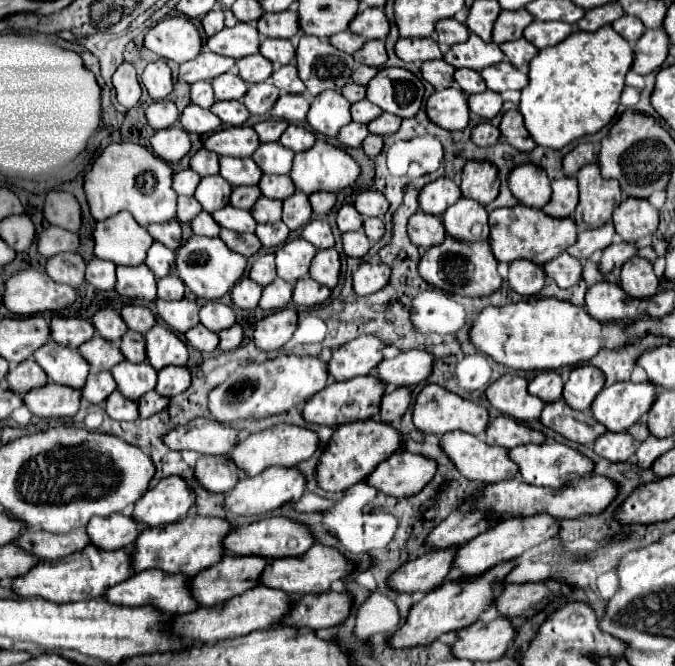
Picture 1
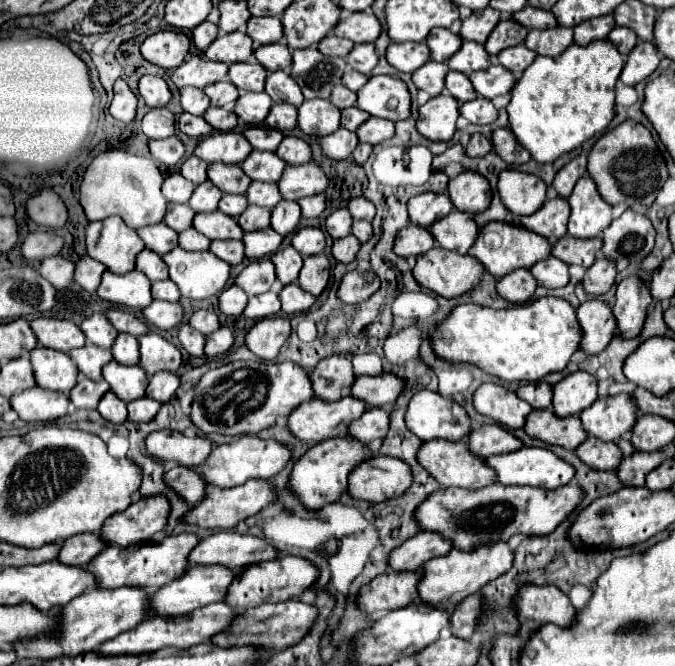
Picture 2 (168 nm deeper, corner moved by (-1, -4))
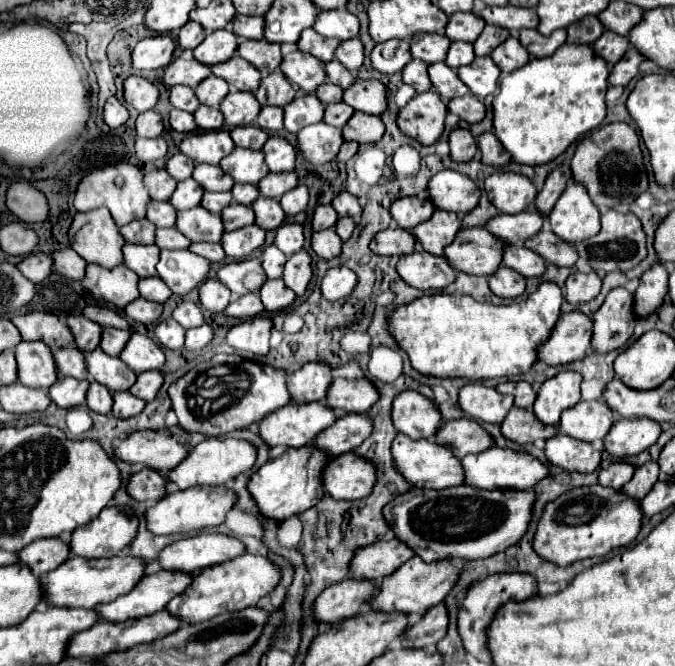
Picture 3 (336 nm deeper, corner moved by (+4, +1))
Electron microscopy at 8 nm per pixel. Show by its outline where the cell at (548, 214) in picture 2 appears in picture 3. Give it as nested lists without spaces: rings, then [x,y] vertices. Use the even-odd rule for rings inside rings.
[[[534,209],[516,215],[496,215],[484,227],[504,243],[524,243],[528,237],[536,235],[542,227],[544,217]]]

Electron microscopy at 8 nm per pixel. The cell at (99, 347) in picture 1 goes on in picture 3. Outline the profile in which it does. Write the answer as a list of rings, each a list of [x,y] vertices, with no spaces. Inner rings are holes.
[[[74,345],[56,349],[56,351],[52,351],[52,355],[56,359],[58,375],[74,377],[74,379],[86,379],[88,377],[86,363],[84,363],[84,353],[78,351]]]

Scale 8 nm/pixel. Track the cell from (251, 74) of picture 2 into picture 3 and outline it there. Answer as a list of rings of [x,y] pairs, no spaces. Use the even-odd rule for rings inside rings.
[[[238,55],[214,65],[212,73],[216,77],[222,77],[236,91],[256,91],[256,87],[260,85],[260,71],[256,71],[256,67],[252,67]]]

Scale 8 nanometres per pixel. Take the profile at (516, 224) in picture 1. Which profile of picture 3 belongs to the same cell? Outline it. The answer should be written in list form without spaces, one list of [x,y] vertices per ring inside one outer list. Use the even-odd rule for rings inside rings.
[[[484,227],[460,231],[456,239],[444,249],[444,257],[452,269],[468,275],[492,275],[502,263],[504,241],[488,235]]]

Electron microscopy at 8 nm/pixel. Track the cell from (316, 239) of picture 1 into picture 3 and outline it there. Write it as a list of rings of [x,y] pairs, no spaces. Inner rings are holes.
[[[286,223],[286,225],[282,225],[282,227],[276,231],[274,245],[276,245],[282,253],[286,253],[286,255],[292,255],[292,253],[300,251],[302,245],[304,245],[302,225],[298,225],[298,223]]]

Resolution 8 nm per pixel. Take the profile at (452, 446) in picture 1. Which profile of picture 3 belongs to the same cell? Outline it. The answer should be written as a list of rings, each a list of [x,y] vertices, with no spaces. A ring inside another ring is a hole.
[[[398,433],[396,439],[392,441],[392,459],[396,463],[396,469],[400,469],[402,477],[412,483],[414,487],[420,489],[446,489],[446,487],[454,487],[454,485],[462,485],[464,483],[464,473],[460,471],[460,459],[456,459],[452,455],[452,451],[448,451],[448,447],[444,445],[436,445],[436,441],[432,439],[418,439],[412,441],[406,435]]]

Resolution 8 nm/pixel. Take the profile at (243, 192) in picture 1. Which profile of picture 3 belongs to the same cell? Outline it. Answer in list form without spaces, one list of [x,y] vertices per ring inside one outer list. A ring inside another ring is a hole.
[[[206,193],[200,201],[200,205],[204,209],[208,209],[210,213],[222,213],[224,207],[228,207],[232,203],[232,195],[230,193]]]

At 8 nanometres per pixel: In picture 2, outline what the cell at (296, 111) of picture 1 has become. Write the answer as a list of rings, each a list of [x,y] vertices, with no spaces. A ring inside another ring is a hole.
[[[275,104],[265,122],[269,128],[291,132],[293,128],[297,128],[297,108],[291,104]]]

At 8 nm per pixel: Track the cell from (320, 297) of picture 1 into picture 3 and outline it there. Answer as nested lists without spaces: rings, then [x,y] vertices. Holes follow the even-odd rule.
[[[274,279],[274,281],[266,281],[260,287],[260,299],[268,313],[276,313],[288,307],[296,299],[296,295],[288,291],[288,287],[284,287],[282,279]]]

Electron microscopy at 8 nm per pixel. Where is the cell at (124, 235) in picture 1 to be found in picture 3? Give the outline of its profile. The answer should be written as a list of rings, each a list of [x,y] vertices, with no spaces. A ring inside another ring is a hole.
[[[108,209],[76,213],[70,225],[70,245],[88,263],[112,269],[122,263],[124,237],[120,235]]]

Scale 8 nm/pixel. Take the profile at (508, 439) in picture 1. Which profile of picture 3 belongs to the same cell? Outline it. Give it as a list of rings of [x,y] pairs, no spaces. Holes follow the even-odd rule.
[[[468,417],[442,423],[442,427],[436,431],[436,443],[446,445],[458,459],[468,453],[480,453],[494,445],[492,437]]]

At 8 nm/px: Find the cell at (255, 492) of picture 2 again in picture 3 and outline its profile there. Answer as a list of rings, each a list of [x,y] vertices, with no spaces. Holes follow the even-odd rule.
[[[204,485],[204,487],[190,487],[186,491],[168,489],[168,493],[152,507],[146,509],[146,527],[152,535],[170,535],[170,533],[188,533],[196,529],[218,527],[224,523],[226,513],[234,505],[236,495],[226,485]]]

